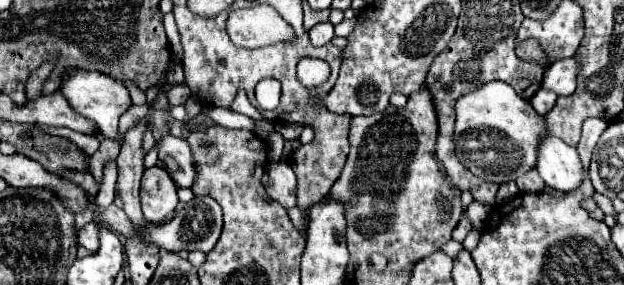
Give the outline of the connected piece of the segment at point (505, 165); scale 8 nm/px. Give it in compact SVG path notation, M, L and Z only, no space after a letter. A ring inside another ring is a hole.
M486 82L478 90L462 94L462 98L458 98L458 102L454 106L454 112L456 112L456 126L454 126L454 134L452 134L452 142L456 146L454 154L462 162L462 166L466 166L474 176L478 176L486 182L502 184L502 182L516 180L524 172L534 168L536 146L540 142L538 138L542 138L546 134L546 124L544 124L544 118L534 112L530 102L520 98L510 84Z

